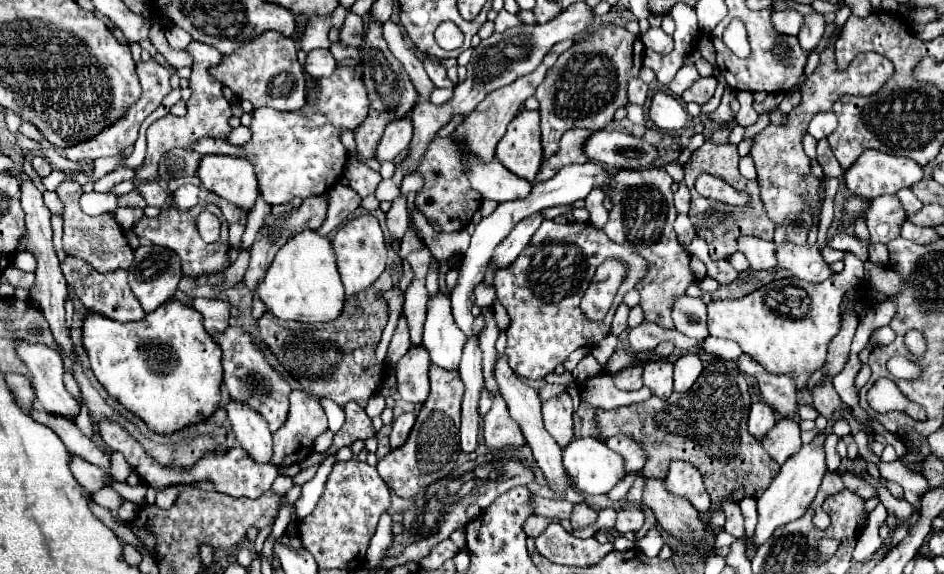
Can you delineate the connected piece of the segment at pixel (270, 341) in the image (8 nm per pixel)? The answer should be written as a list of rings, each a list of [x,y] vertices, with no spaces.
[[[383,272],[367,290],[347,298],[343,312],[337,316],[337,320],[331,322],[291,324],[277,320],[271,312],[265,312],[257,322],[257,330],[263,344],[283,366],[283,380],[291,388],[311,392],[311,396],[315,396],[317,400],[329,398],[341,408],[347,402],[355,400],[361,408],[365,408],[367,400],[377,392],[377,384],[383,374],[383,368],[375,360],[375,348],[389,320],[387,302],[377,300],[375,294],[379,290],[391,288],[391,276],[389,272]]]

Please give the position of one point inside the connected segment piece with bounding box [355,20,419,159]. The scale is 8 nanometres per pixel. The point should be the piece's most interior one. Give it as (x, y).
(391, 94)

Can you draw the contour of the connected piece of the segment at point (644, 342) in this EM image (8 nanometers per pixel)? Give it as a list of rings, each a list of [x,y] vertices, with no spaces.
[[[647,320],[629,330],[629,344],[631,344],[635,354],[651,352],[655,348],[655,344],[661,344],[661,342],[667,342],[667,340],[673,342],[681,352],[697,350],[695,340],[681,336],[677,330],[665,330],[665,328],[661,328],[657,324],[651,324]]]

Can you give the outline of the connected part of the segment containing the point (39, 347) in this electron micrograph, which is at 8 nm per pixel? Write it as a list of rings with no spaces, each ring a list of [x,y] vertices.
[[[15,338],[13,342],[19,360],[25,360],[31,384],[35,386],[35,398],[39,406],[51,414],[75,418],[79,414],[79,404],[63,386],[61,356],[41,342],[31,344],[19,338]]]

